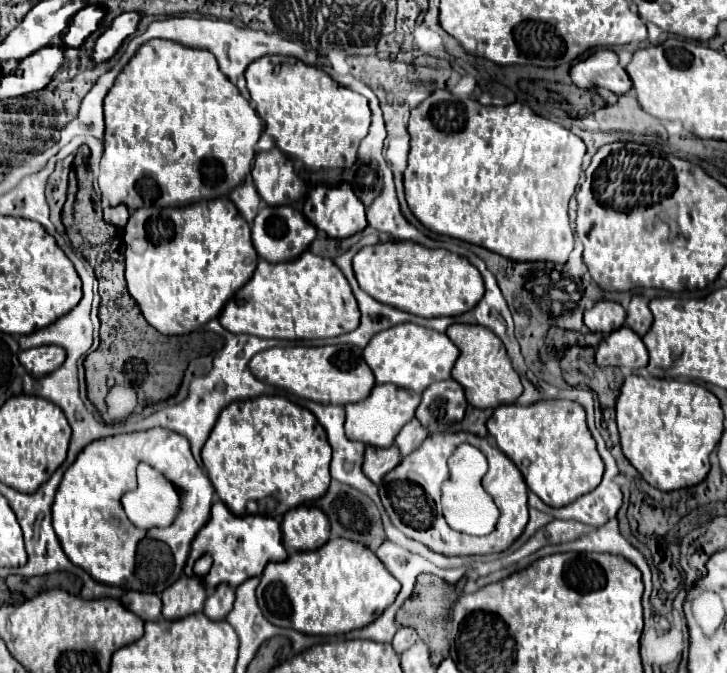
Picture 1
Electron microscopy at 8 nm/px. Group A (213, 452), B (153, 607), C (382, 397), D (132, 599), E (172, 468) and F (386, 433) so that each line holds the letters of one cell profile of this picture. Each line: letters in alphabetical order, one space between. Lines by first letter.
A
B D
C F
E

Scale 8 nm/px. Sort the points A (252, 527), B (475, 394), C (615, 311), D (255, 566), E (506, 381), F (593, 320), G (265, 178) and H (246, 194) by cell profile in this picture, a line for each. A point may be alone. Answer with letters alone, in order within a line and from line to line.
A D
B E
C F
G
H

